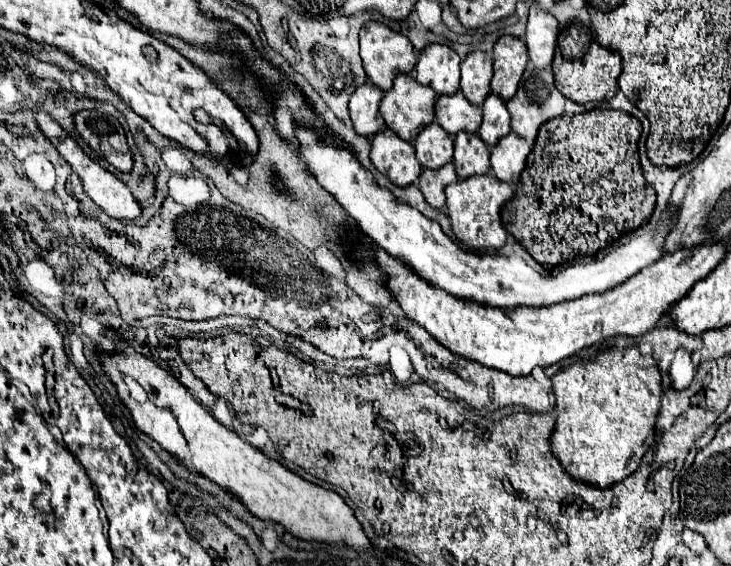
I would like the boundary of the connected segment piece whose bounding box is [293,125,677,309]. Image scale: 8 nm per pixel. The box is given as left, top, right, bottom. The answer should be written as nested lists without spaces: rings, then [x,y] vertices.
[[[295,125],[293,131],[299,145],[295,153],[307,165],[307,171],[359,223],[365,235],[369,235],[389,255],[409,263],[411,269],[417,275],[421,275],[425,281],[437,285],[439,289],[451,295],[481,305],[503,307],[503,309],[511,309],[519,305],[541,307],[541,305],[577,299],[587,293],[603,293],[627,281],[637,271],[663,257],[661,243],[665,243],[665,235],[669,235],[669,227],[673,227],[673,223],[677,221],[677,209],[665,207],[659,221],[647,233],[611,247],[611,251],[607,251],[601,259],[579,257],[571,261],[569,267],[557,273],[539,273],[531,269],[517,255],[477,255],[463,249],[459,243],[455,243],[441,231],[439,223],[427,219],[411,205],[397,199],[389,189],[379,187],[373,175],[357,161],[357,157],[349,149],[325,143],[317,131],[307,127]]]

